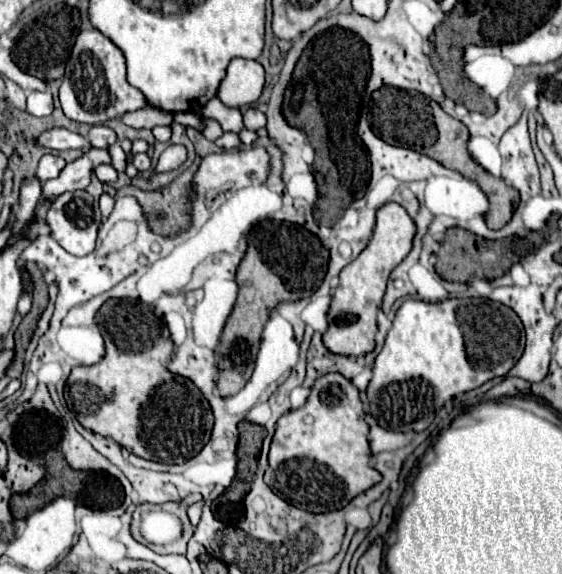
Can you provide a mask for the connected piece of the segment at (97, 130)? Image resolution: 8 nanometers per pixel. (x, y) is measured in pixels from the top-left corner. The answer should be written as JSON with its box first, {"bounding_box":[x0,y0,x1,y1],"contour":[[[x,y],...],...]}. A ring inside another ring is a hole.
{"bounding_box":[87,126,117,148],"contour":[[[93,126],[87,140],[93,148],[109,148],[117,142],[117,134],[109,126]]]}

